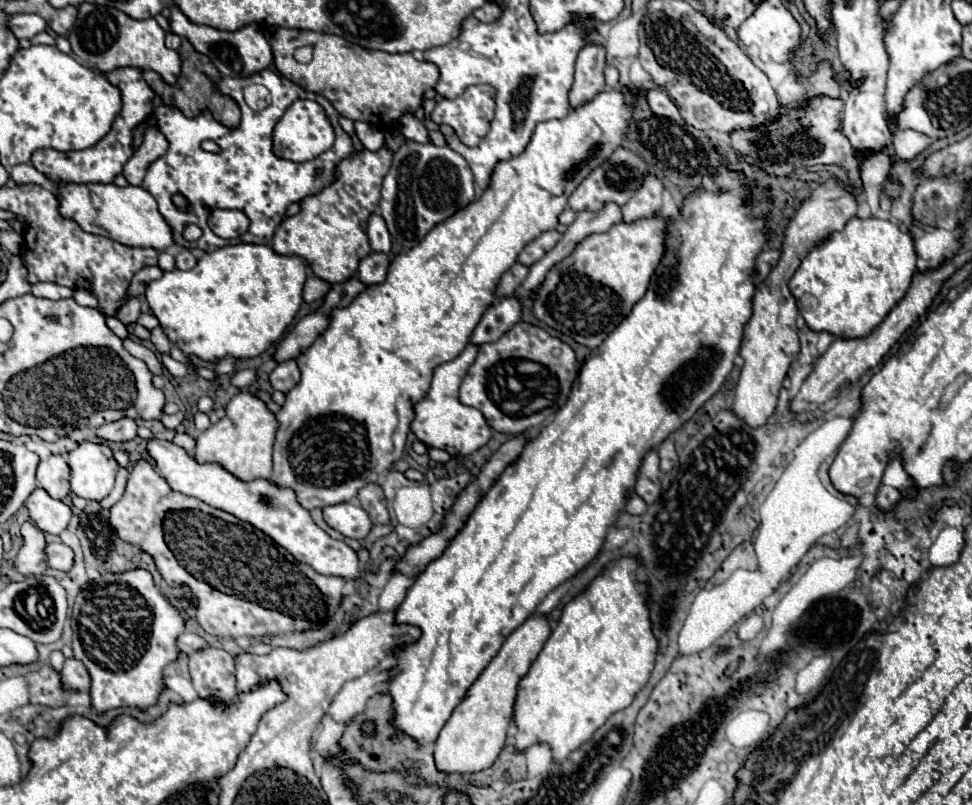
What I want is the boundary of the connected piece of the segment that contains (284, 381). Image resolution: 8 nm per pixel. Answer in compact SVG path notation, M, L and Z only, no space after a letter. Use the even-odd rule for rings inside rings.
M295 360L279 362L277 368L271 372L269 382L271 382L273 390L289 392L289 390L299 382L299 368L297 368L297 362L295 362Z

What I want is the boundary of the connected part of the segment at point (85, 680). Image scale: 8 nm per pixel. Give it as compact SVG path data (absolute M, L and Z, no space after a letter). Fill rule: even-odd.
M75 658L65 660L65 666L59 674L61 674L61 686L65 690L73 690L73 692L87 692L89 690L91 678L89 678L87 668L79 660L75 660Z

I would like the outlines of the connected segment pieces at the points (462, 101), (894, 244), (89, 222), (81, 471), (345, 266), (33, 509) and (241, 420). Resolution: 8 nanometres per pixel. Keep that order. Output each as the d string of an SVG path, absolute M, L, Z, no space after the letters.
M489 84L469 86L455 100L439 100L431 112L435 124L449 124L455 128L465 146L475 146L487 134L495 114L495 88Z
M851 218L841 232L833 232L803 258L801 266L789 280L789 290L795 296L797 308L811 330L829 332L837 338L863 338L905 296L915 274L915 262L917 254L913 238L903 234L893 222L879 218Z
M67 184L59 186L57 196L61 202L61 214L73 218L85 232L101 234L125 246L151 246L157 252L175 244L171 226L159 214L155 198L141 186L121 188L115 184Z
M81 442L67 460L71 468L71 492L87 500L103 500L115 484L119 470L113 452L103 442Z
M383 146L377 152L363 148L335 166L335 180L319 194L301 200L299 214L283 220L275 230L273 248L279 254L295 254L309 262L311 270L331 282L345 282L355 276L359 260L369 256L367 220L381 200L381 182L391 168L393 152Z
M37 488L27 500L25 500L25 506L29 510L29 516L31 520L43 530L43 532L49 532L49 534L61 534L73 512L67 504L63 504L61 500L55 500L51 498L43 488Z
M239 392L227 404L227 414L217 424L213 424L211 428L207 428L197 436L195 460L199 464L215 462L243 482L255 478L269 478L273 466L271 448L273 448L277 426L279 422L275 414L267 410L263 400L259 400L255 394Z

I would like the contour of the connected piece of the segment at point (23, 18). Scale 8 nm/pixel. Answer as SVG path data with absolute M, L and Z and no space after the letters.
M15 14L11 16L9 26L17 38L33 38L47 28L47 22L37 14Z

